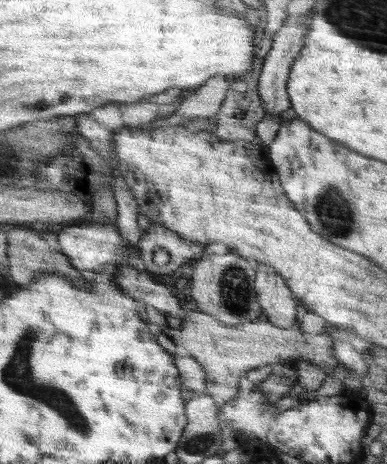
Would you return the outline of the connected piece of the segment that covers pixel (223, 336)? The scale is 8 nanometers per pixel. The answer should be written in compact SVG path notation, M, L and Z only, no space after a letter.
M201 311L190 314L186 318L186 324L182 320L180 329L171 329L167 325L165 334L176 345L186 348L190 356L202 366L205 385L201 392L196 393L213 396L218 399L220 406L235 399L241 377L258 367L292 365L297 361L306 361L330 373L338 364L331 349L334 339L326 329L320 334L304 335L297 323L290 329L283 329L274 326L266 317L257 319L256 322L230 326Z

